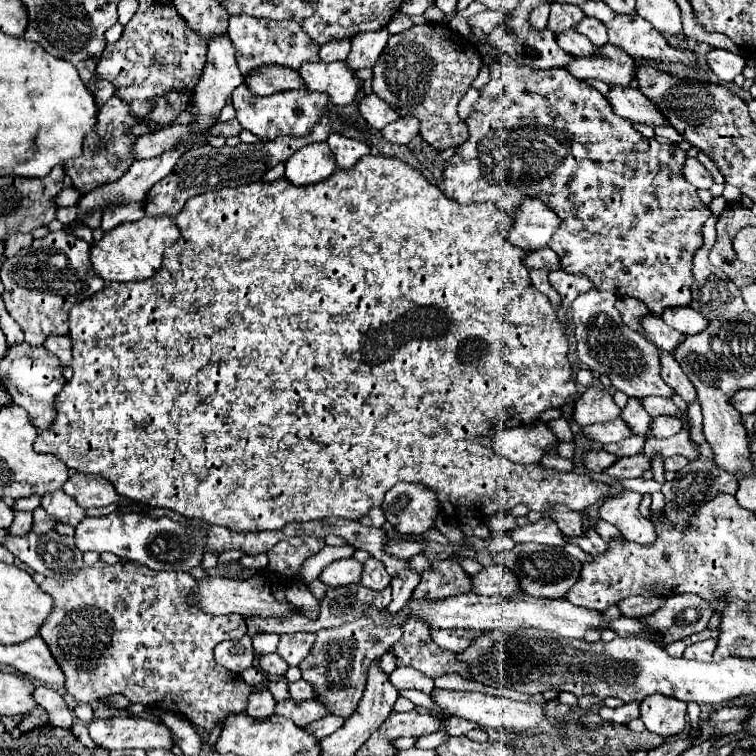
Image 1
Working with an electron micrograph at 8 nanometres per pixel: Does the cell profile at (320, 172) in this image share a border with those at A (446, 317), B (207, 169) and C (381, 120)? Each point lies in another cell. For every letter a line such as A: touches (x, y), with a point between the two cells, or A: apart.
A: touches (312, 183)
B: touches (304, 145)
C: apart

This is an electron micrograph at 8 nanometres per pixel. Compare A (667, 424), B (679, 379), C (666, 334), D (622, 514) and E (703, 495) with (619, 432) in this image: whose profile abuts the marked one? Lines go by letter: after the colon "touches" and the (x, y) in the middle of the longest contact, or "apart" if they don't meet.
A: apart
B: apart
C: apart
D: apart
E: apart

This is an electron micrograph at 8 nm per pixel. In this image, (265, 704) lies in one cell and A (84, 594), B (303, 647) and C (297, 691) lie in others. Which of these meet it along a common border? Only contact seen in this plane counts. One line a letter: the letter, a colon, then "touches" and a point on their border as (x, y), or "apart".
A: touches (251, 694)
B: apart
C: apart

